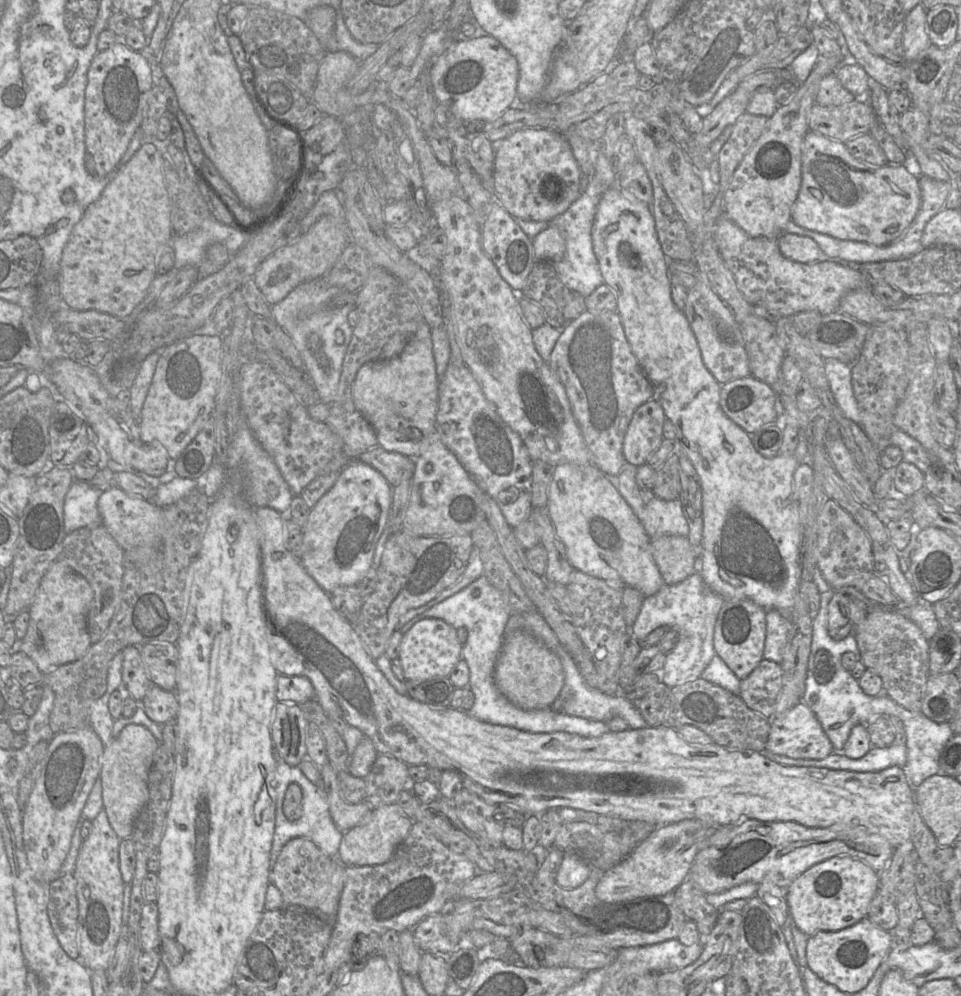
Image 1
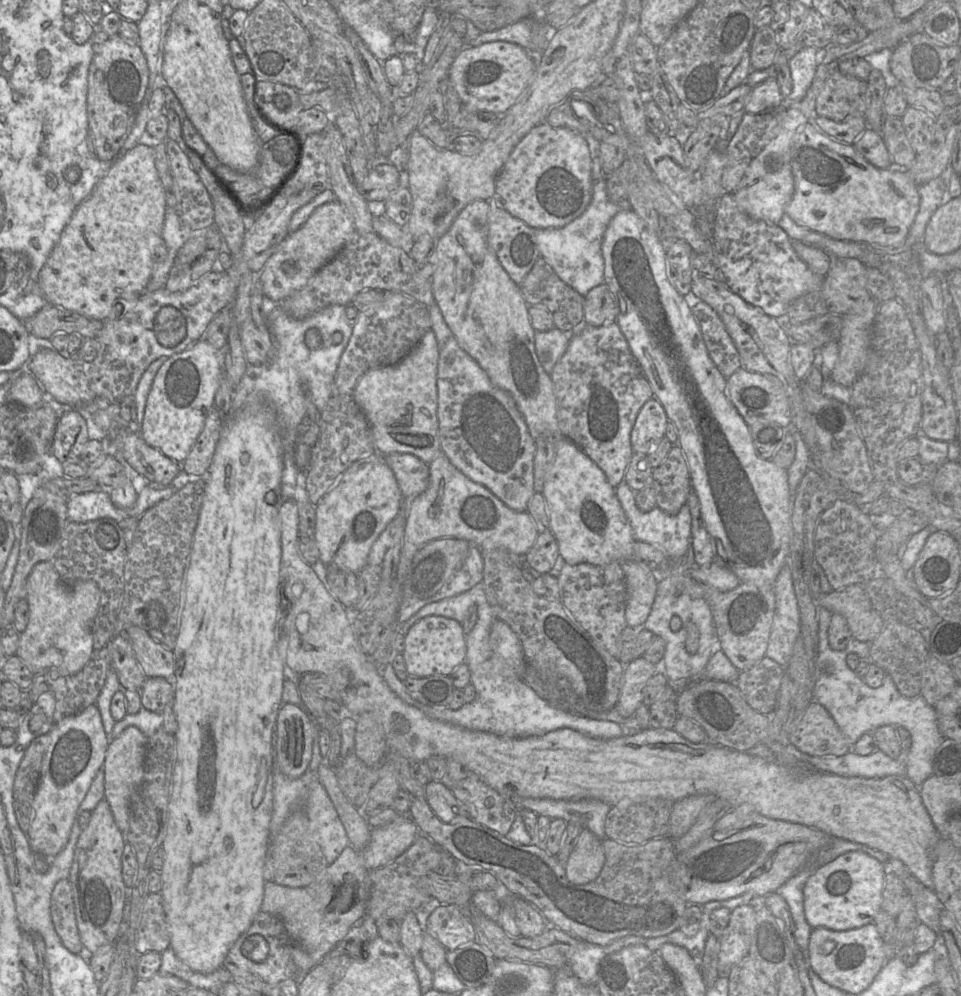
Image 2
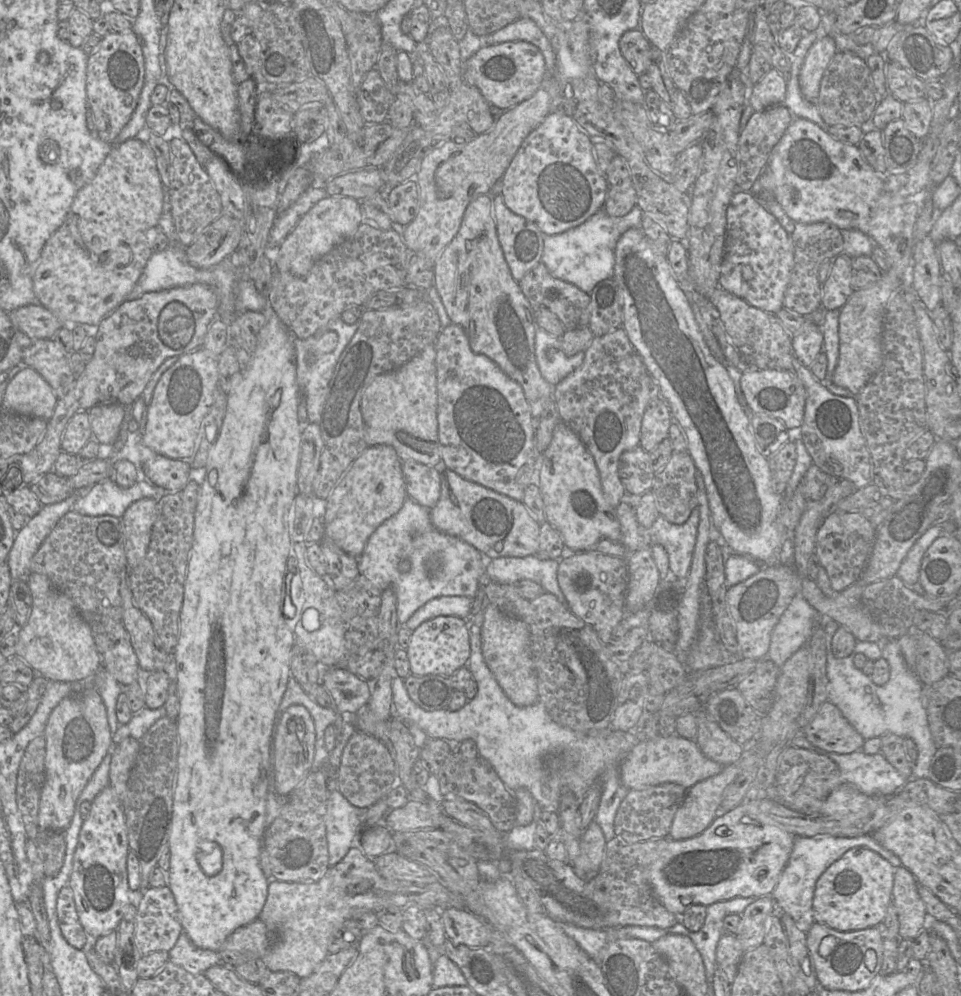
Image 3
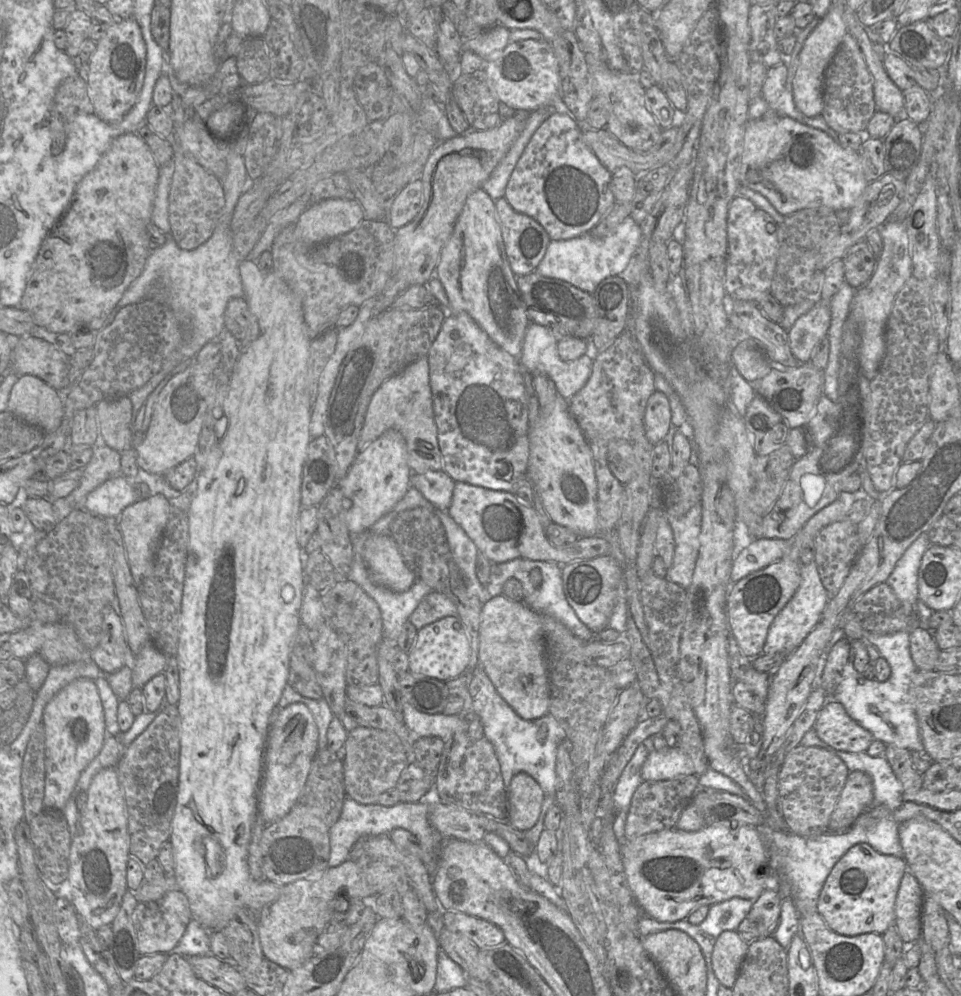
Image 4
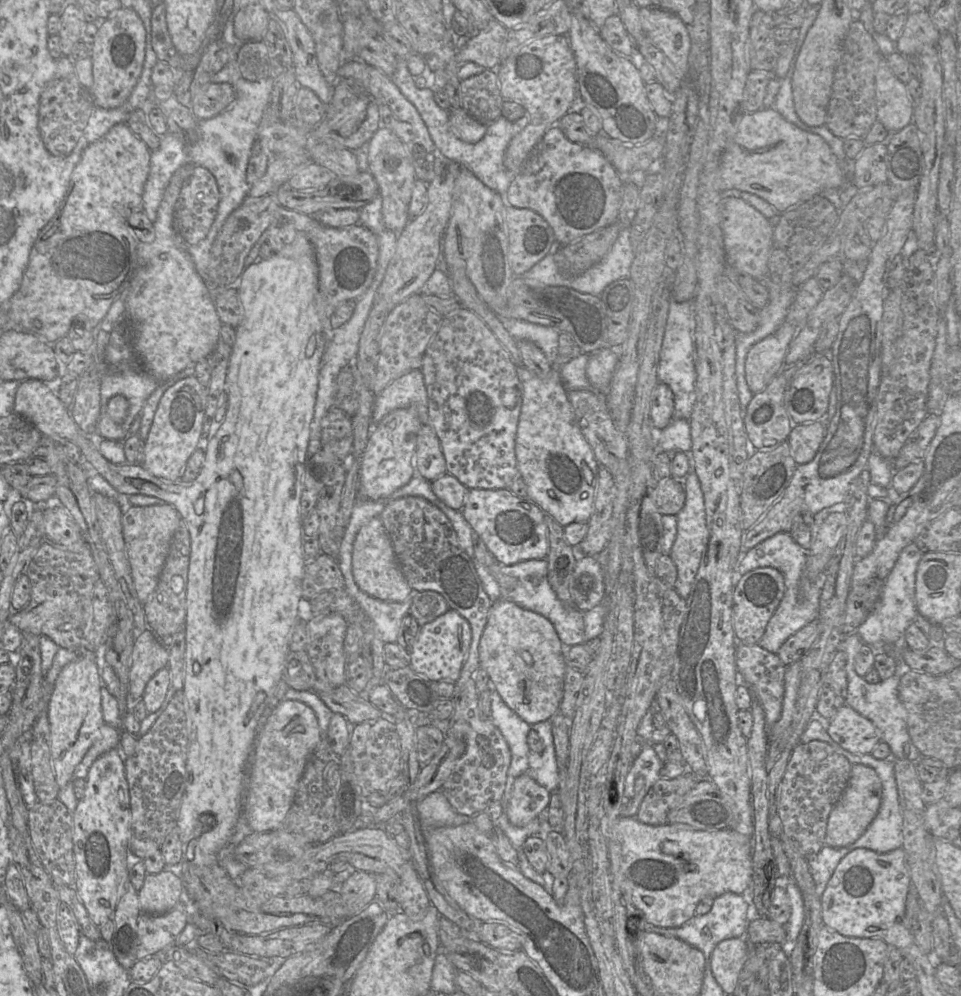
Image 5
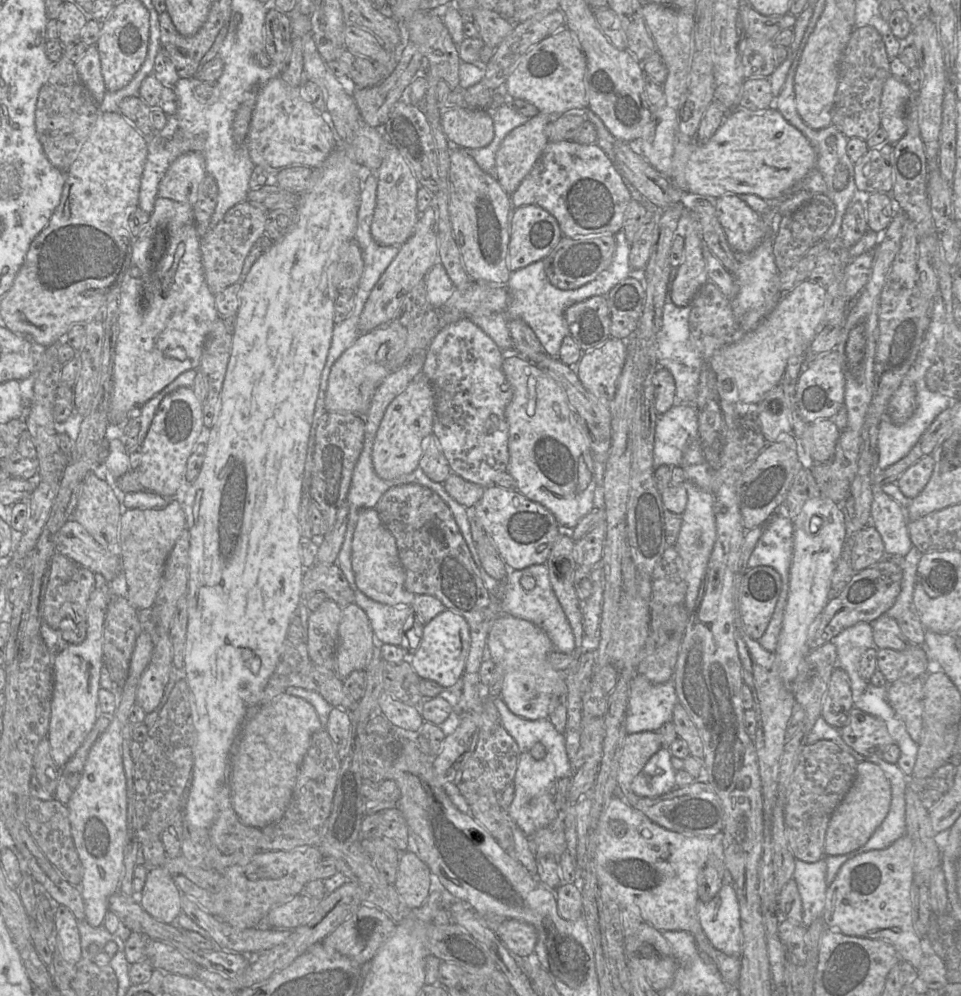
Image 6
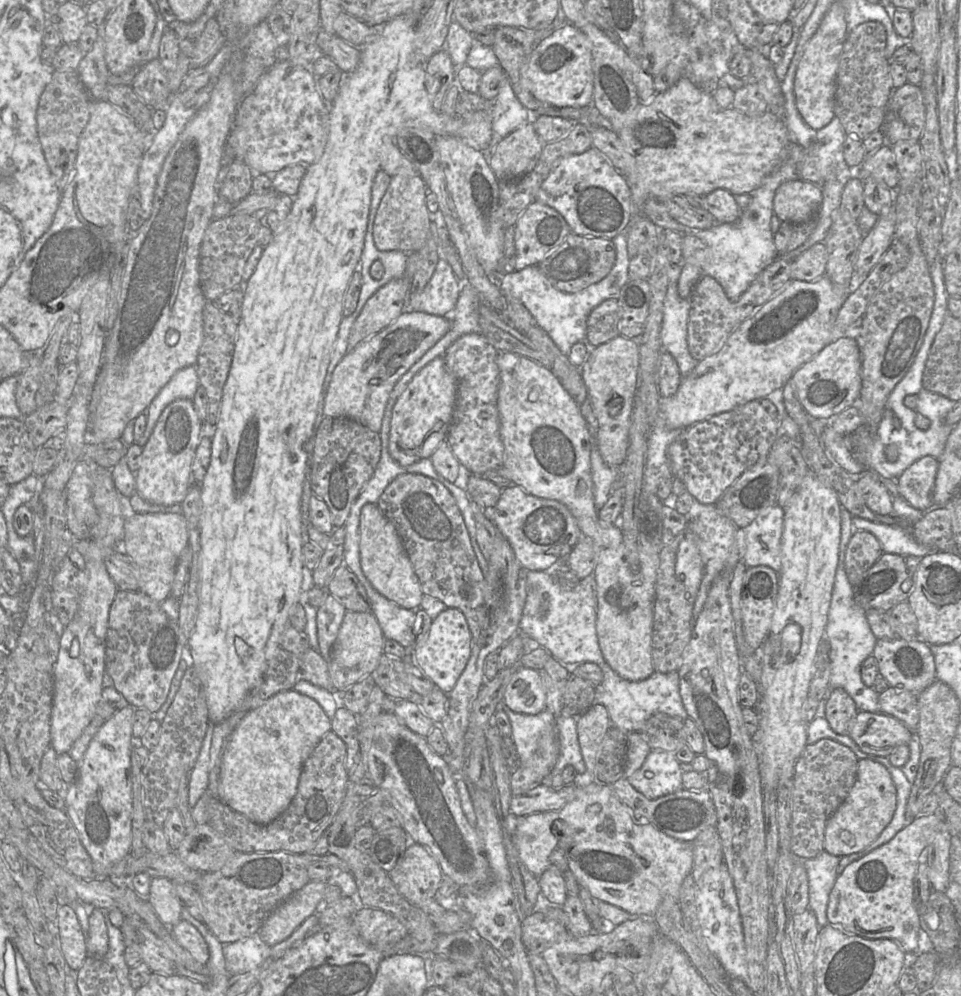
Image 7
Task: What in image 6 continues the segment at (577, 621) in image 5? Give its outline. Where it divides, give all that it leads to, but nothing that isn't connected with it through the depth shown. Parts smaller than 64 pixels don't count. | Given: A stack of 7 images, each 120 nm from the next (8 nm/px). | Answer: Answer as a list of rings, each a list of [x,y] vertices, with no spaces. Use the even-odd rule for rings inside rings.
[[[546,564],[531,565],[520,570],[509,569],[505,580],[500,585],[499,608],[502,613],[527,620],[541,628],[550,638],[555,650],[566,654],[574,653],[576,649],[574,634],[552,589]],[[522,576],[535,579],[536,585],[533,590],[525,591],[522,588],[520,584]]]

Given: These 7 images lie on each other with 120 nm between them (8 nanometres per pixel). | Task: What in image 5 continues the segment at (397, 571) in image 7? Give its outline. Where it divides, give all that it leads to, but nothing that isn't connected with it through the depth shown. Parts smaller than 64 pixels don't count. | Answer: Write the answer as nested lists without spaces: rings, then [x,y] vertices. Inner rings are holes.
[[[380,516],[370,519],[356,535],[352,550],[352,573],[363,592],[380,600],[402,602],[412,598],[414,592],[419,592],[414,591],[408,584]]]

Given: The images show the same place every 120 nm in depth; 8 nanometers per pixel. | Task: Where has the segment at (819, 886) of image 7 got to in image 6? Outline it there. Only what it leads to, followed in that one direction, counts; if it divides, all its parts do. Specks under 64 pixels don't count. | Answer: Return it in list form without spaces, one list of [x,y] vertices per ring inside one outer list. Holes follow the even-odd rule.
[[[822,857],[817,862],[795,860],[792,878],[795,880],[802,901],[802,924],[808,927],[815,919],[822,917],[825,905],[827,865]]]

